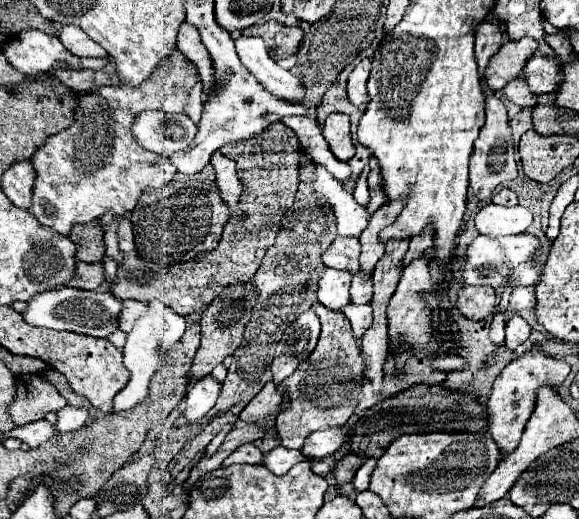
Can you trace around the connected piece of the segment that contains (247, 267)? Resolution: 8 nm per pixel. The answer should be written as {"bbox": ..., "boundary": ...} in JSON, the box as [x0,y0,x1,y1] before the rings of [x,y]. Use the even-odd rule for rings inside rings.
{"bbox":[108,122,300,316],"boundary":[[[274,122],[262,134],[248,140],[230,142],[222,146],[220,152],[222,156],[236,162],[238,178],[244,188],[240,196],[240,208],[246,212],[246,220],[242,220],[242,224],[228,222],[218,248],[186,264],[160,268],[158,264],[144,262],[140,258],[122,260],[116,272],[116,282],[108,282],[110,294],[114,294],[118,300],[150,302],[156,298],[170,306],[176,314],[188,316],[198,308],[208,306],[224,288],[248,282],[256,274],[266,250],[278,236],[282,216],[294,202],[300,166],[298,138],[288,126]]]}

